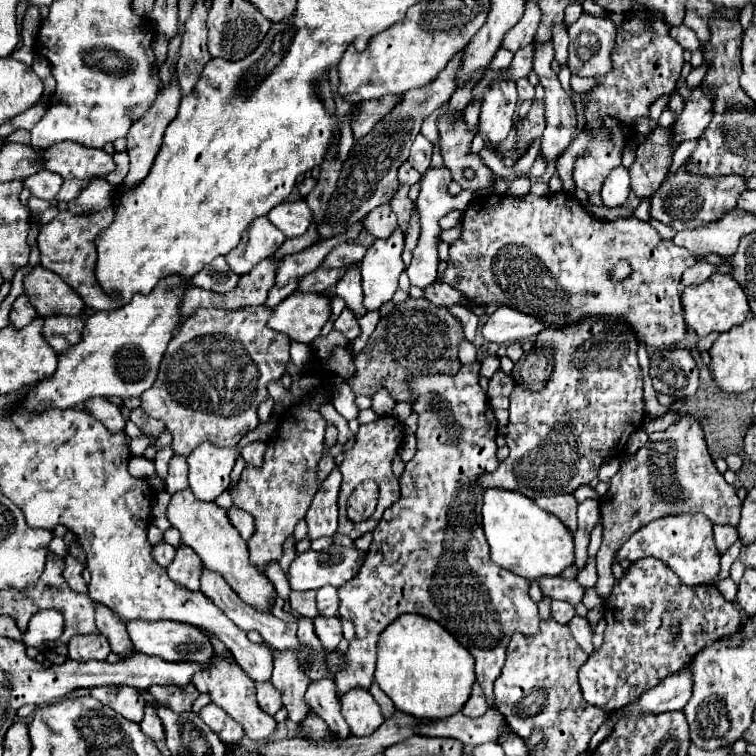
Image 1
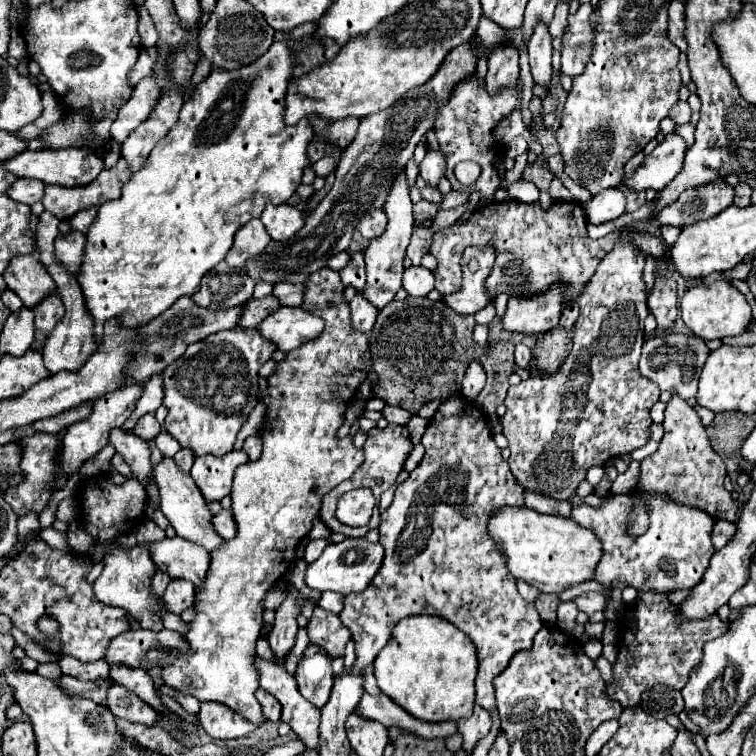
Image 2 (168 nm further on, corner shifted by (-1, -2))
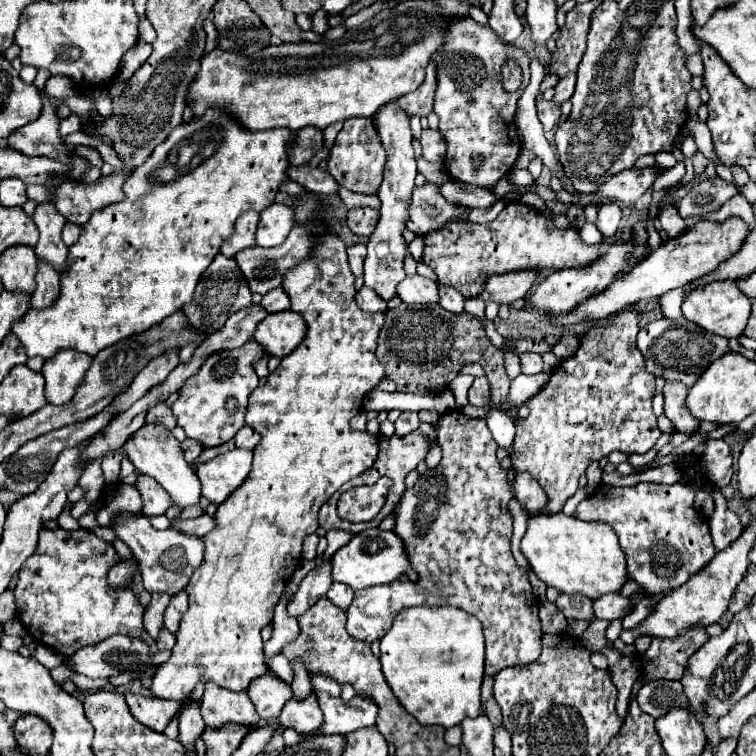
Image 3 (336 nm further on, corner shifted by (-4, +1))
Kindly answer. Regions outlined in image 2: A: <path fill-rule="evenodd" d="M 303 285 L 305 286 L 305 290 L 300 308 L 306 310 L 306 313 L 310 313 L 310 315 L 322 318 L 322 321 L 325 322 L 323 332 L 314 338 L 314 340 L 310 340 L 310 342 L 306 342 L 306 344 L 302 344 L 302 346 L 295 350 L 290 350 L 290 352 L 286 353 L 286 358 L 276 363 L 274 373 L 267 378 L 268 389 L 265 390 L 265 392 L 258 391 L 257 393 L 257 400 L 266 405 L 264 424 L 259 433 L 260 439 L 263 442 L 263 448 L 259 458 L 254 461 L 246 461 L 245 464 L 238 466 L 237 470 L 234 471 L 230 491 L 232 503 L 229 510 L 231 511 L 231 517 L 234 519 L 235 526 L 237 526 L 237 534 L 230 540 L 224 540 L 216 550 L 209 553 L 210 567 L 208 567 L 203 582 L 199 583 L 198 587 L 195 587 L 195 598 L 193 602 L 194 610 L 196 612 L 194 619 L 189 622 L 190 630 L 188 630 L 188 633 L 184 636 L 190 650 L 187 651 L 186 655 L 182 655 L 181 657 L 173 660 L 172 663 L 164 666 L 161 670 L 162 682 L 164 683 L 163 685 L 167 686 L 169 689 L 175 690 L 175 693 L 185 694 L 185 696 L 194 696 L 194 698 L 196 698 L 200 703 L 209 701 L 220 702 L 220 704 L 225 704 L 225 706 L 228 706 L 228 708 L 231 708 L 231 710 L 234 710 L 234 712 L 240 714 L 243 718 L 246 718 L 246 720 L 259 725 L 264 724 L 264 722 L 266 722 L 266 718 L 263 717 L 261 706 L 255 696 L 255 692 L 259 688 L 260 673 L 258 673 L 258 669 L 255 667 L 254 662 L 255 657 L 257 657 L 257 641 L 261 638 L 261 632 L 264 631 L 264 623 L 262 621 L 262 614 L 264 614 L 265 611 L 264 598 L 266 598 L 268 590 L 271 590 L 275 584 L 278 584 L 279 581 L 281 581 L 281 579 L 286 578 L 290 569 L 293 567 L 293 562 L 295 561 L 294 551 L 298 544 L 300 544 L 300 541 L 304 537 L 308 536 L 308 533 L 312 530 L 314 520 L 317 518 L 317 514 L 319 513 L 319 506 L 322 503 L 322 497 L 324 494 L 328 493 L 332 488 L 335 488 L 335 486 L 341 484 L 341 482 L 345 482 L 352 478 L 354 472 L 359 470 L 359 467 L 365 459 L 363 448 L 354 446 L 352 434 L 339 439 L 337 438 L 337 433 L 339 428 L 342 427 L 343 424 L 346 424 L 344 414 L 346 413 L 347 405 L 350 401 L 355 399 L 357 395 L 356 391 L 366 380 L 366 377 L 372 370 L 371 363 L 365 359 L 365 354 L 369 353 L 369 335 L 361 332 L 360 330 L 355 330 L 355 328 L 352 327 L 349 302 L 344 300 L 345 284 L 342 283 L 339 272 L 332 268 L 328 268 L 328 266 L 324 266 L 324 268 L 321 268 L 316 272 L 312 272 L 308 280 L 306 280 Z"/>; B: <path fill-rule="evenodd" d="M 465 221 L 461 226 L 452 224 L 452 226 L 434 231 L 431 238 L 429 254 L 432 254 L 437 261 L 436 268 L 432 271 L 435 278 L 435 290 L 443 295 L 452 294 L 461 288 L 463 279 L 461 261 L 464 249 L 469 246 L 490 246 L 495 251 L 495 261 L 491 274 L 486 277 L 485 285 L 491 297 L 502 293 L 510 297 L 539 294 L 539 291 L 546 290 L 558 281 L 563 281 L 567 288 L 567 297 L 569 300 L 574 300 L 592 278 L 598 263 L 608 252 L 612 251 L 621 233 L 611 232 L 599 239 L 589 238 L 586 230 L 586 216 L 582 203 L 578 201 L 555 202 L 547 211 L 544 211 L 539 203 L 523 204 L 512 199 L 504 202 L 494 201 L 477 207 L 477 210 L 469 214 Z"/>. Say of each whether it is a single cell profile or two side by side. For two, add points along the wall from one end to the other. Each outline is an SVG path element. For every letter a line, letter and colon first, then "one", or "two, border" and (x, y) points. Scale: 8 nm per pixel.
A: one
B: one

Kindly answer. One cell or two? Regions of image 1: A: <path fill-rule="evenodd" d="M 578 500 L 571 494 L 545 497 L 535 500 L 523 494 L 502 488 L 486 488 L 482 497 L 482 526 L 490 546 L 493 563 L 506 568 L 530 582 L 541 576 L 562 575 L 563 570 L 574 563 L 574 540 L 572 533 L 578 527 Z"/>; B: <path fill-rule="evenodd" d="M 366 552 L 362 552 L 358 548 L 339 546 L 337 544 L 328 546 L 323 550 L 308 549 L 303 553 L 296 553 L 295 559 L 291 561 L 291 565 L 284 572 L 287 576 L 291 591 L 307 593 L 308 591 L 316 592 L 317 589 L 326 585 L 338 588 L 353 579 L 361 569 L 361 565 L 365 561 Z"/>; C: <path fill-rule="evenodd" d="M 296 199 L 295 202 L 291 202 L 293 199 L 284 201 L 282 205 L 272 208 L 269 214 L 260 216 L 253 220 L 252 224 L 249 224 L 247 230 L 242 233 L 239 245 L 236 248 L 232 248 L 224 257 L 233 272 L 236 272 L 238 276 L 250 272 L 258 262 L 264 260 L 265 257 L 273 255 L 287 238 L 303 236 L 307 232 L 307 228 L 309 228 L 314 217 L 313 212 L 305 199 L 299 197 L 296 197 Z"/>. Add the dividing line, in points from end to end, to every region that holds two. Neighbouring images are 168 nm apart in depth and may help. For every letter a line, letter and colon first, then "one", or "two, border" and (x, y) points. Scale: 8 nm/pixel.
A: two, border (535, 500), (541, 508), (552, 513), (572, 532)
B: one
C: two, border (266, 215), (276, 227), (287, 237)

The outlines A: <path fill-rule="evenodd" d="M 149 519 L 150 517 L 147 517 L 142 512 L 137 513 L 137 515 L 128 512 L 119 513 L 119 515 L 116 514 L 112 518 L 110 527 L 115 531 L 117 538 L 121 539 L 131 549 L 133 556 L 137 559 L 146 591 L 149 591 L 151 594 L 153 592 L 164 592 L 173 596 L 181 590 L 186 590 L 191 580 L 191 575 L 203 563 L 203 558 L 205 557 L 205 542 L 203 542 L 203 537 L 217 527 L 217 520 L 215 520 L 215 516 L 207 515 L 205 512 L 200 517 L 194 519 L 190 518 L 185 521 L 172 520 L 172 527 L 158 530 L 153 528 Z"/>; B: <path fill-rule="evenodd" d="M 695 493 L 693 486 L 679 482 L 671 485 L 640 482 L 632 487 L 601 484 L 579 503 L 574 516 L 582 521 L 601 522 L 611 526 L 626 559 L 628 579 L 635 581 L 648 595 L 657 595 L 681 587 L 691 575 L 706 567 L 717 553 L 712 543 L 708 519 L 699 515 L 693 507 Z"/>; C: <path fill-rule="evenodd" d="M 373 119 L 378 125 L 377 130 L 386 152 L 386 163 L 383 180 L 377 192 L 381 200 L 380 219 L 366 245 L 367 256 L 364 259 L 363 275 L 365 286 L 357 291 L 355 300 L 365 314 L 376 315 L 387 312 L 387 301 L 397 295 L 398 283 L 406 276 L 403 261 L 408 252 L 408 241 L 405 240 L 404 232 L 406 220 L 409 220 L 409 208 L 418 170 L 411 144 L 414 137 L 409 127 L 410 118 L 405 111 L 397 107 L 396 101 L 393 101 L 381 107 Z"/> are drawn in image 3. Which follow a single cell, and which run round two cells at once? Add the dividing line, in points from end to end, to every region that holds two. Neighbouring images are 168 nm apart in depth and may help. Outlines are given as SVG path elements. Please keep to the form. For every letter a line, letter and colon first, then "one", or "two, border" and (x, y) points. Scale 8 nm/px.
A: two, border (172, 527), (188, 534), (196, 534), (202, 538)
B: one
C: two, border (365, 286), (372, 288), (386, 301)

